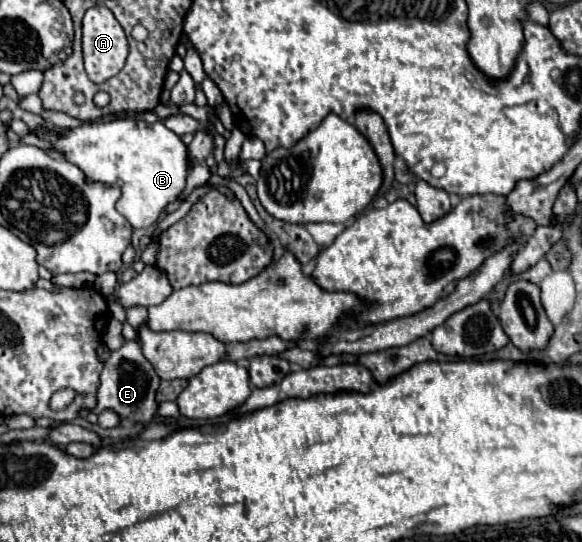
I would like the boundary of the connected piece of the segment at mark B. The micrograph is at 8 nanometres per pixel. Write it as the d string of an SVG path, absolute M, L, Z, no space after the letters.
M115 120L115 122L105 122L105 124L85 124L79 128L71 128L63 134L55 132L45 132L45 130L35 130L37 136L51 140L59 150L65 152L65 158L73 164L77 164L89 180L97 180L103 184L113 184L121 188L121 200L117 202L117 212L123 214L133 228L147 228L159 220L159 214L165 210L167 204L175 202L177 196L185 188L185 178L191 168L189 160L189 150L187 144L171 132L163 122L147 124L143 120Z

